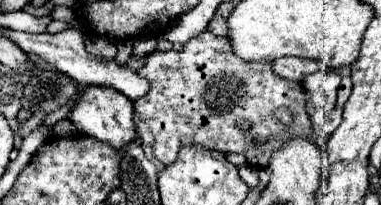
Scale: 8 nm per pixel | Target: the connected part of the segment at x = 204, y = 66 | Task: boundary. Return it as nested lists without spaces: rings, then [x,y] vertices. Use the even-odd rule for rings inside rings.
[[[202,32],[196,38],[192,38],[190,42],[184,44],[182,52],[152,52],[146,58],[146,66],[138,70],[140,76],[144,76],[150,82],[150,92],[134,102],[136,112],[140,114],[140,118],[150,126],[152,134],[154,134],[154,156],[164,164],[172,164],[178,158],[178,150],[182,146],[194,146],[200,144],[208,150],[218,150],[218,152],[238,152],[238,154],[248,154],[250,152],[250,166],[254,168],[264,168],[270,162],[270,154],[282,146],[284,138],[294,134],[298,138],[310,138],[312,136],[312,124],[310,118],[306,114],[306,100],[304,100],[304,90],[300,82],[294,80],[286,80],[286,78],[278,78],[272,68],[270,62],[262,60],[262,62],[246,62],[242,58],[238,58],[230,46],[228,38],[222,36],[214,36],[212,32]],[[278,106],[288,106],[294,112],[294,122],[288,126],[282,126],[274,116],[272,110],[276,110]],[[238,118],[246,118],[252,122],[250,132],[242,134],[236,128],[236,120]],[[272,136],[276,140],[280,140],[280,144],[256,144],[256,138],[266,138]]]

